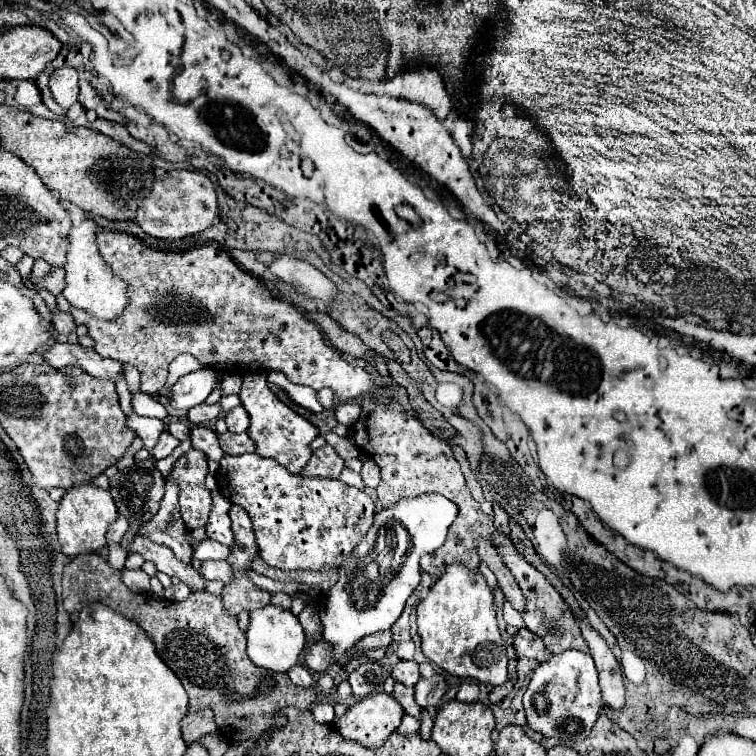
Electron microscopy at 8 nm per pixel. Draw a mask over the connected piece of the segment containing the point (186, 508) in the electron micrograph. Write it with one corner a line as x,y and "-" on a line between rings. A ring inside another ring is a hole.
191,449
189,453
181,455
171,471
181,487
179,507
185,527
189,531
203,527
211,511
211,491
205,487
207,473
207,457
199,449

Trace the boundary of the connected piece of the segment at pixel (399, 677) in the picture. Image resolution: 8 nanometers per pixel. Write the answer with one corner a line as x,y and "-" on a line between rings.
399,661
393,671
391,671
391,677
397,681
397,683
403,683
407,687
413,687
417,681
419,681
419,665
415,661

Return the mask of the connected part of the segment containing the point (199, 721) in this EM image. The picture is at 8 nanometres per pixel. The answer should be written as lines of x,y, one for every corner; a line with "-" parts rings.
207,707
205,709
197,709
197,711
189,711
185,715
185,719
181,721
181,731
183,731
185,743
191,745
197,739
201,739
203,735
209,735
209,733
217,731
215,715

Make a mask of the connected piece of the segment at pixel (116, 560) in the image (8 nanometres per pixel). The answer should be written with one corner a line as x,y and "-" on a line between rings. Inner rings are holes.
119,543
109,545
107,561
109,561
109,565
111,565
111,567
115,567
115,569
123,569
125,559
127,559
127,551
125,551

